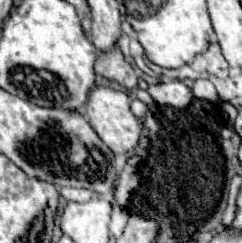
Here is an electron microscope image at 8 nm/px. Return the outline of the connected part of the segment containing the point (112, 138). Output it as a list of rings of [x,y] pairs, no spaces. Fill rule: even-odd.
[[[93,87],[87,101],[87,119],[113,153],[131,151],[141,135],[141,125],[129,109],[129,95],[111,87]]]

